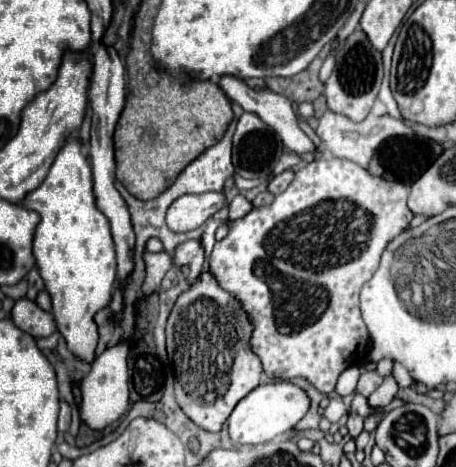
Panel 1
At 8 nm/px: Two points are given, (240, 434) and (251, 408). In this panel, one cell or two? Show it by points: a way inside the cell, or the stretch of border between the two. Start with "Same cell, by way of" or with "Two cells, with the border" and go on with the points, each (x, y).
Same cell, by way of (247, 422)

